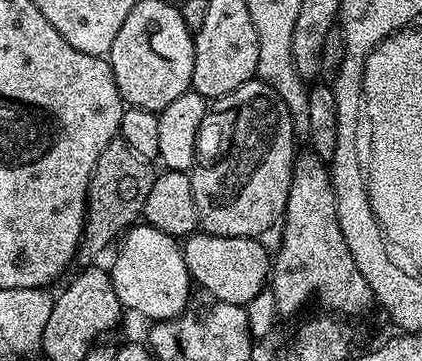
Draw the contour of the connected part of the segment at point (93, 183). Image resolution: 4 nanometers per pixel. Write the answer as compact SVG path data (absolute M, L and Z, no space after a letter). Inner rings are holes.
M119 137L109 142L103 153L99 153L85 198L85 228L81 234L81 244L77 246L78 264L89 265L100 260L97 258L109 246L112 248L115 240L124 236L142 218L143 205L147 205L147 196L151 193L155 178L153 166L150 160L139 157L139 153L135 153L135 149L131 149L131 145Z

